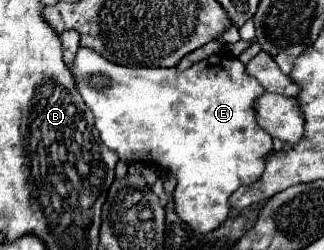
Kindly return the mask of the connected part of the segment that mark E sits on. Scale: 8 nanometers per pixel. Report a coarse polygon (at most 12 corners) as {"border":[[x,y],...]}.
{"border":[[237,57],[69,69],[101,141],[219,227],[263,175],[265,89]]}

